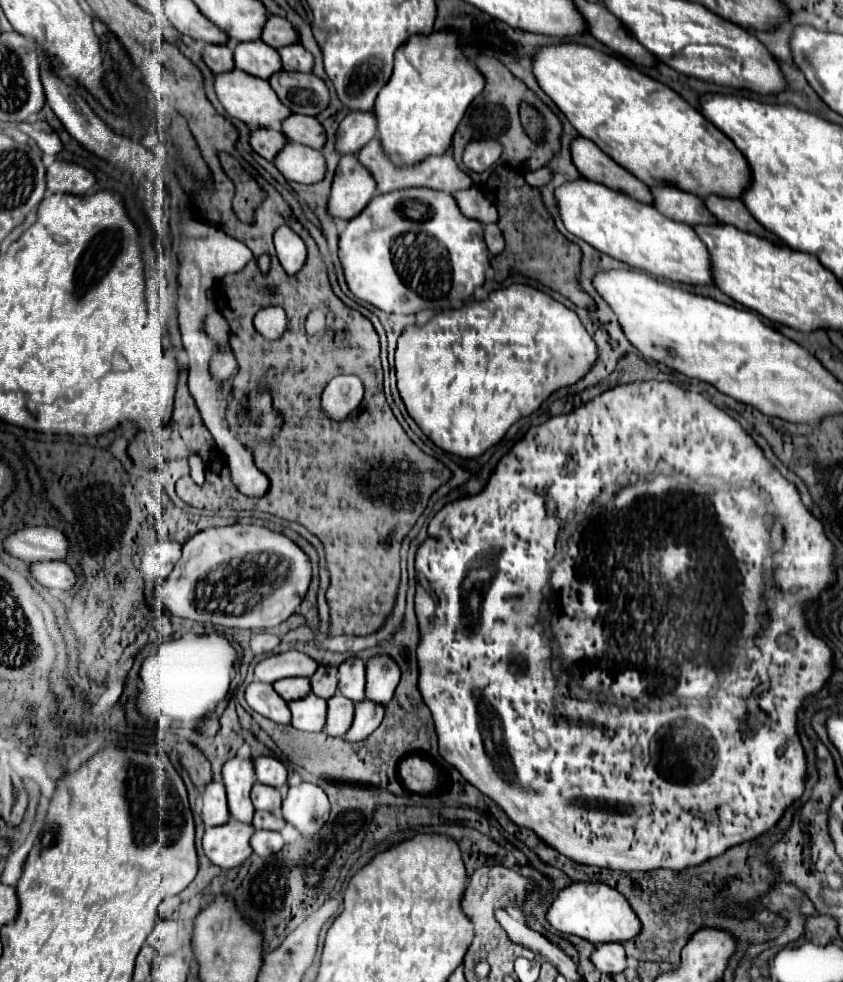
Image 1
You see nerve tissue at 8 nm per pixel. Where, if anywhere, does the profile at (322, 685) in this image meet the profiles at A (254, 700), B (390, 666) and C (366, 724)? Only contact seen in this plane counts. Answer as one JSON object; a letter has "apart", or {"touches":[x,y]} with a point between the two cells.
{"A":"apart","B":"apart","C":"apart"}

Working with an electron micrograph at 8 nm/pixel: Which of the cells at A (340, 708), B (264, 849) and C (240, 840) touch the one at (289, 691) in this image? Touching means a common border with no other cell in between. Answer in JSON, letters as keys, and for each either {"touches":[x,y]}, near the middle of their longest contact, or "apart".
{"A":"apart","B":"apart","C":"apart"}

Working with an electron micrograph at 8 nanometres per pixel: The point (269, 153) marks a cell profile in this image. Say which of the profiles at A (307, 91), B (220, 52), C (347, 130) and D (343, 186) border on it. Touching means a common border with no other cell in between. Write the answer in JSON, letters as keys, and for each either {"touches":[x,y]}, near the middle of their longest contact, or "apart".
{"A":"apart","B":"apart","C":"apart","D":"apart"}

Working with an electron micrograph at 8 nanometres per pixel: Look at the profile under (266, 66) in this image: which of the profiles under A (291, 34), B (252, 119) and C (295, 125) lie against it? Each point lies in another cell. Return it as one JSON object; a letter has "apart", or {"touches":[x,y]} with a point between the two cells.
{"A":{"touches":[268,44]},"B":{"touches":[252,74]},"C":"apart"}

